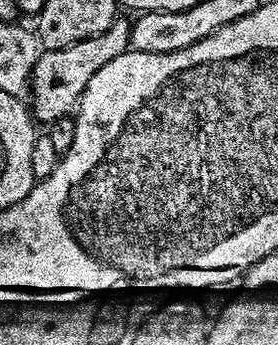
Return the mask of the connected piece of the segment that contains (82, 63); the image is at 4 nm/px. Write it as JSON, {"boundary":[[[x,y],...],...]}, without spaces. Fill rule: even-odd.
{"boundary":[[[118,17],[101,35],[79,41],[75,45],[67,45],[54,51],[42,50],[35,61],[31,80],[31,114],[38,124],[50,125],[65,116],[76,112],[81,94],[87,89],[87,81],[107,65],[107,61],[115,61],[123,52],[130,50],[130,20]]]}

